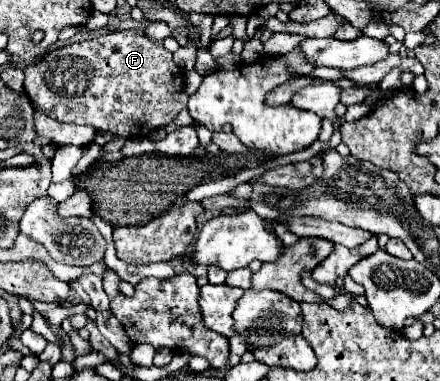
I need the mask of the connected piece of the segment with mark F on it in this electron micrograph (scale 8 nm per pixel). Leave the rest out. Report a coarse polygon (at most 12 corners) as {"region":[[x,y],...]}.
{"region":[[144,30],[26,66],[54,120],[142,138],[188,100]]}

